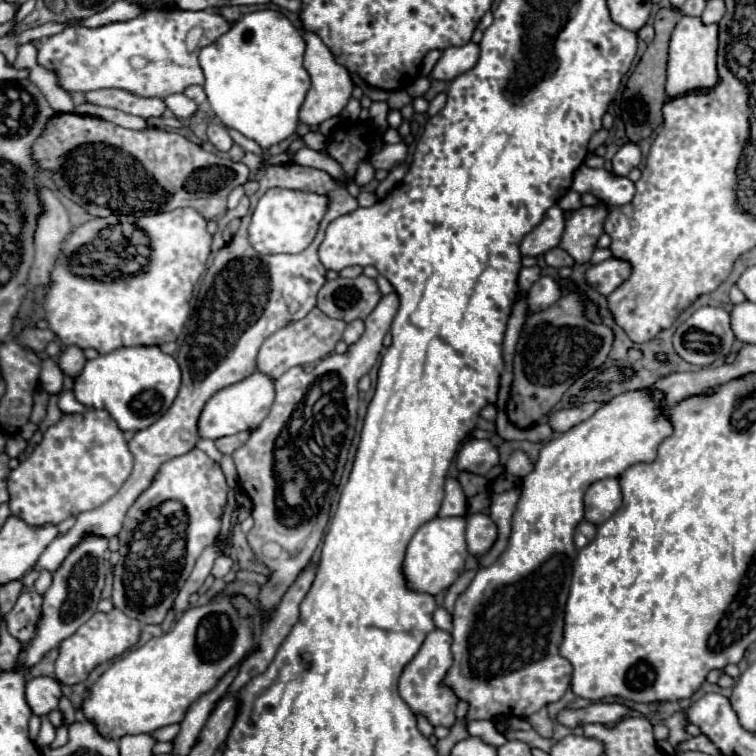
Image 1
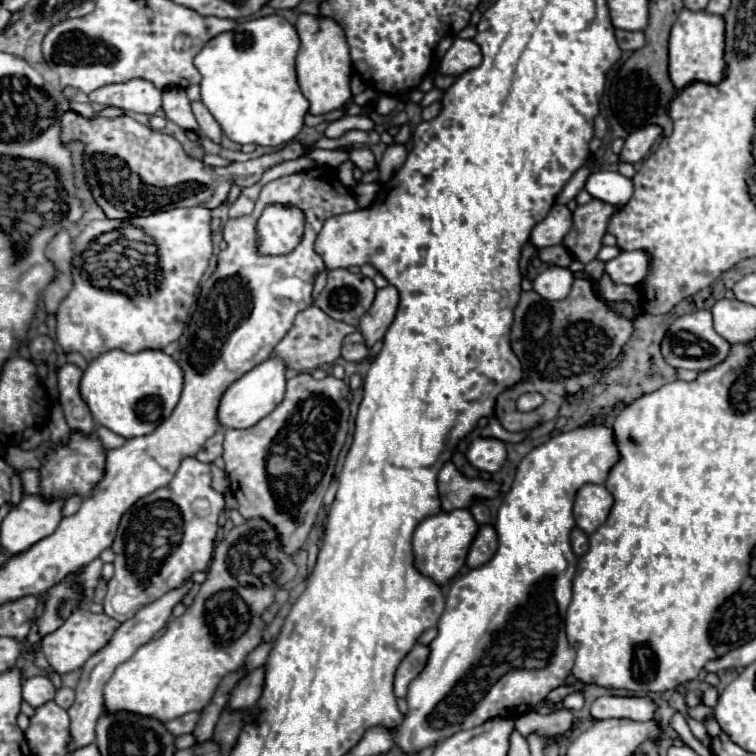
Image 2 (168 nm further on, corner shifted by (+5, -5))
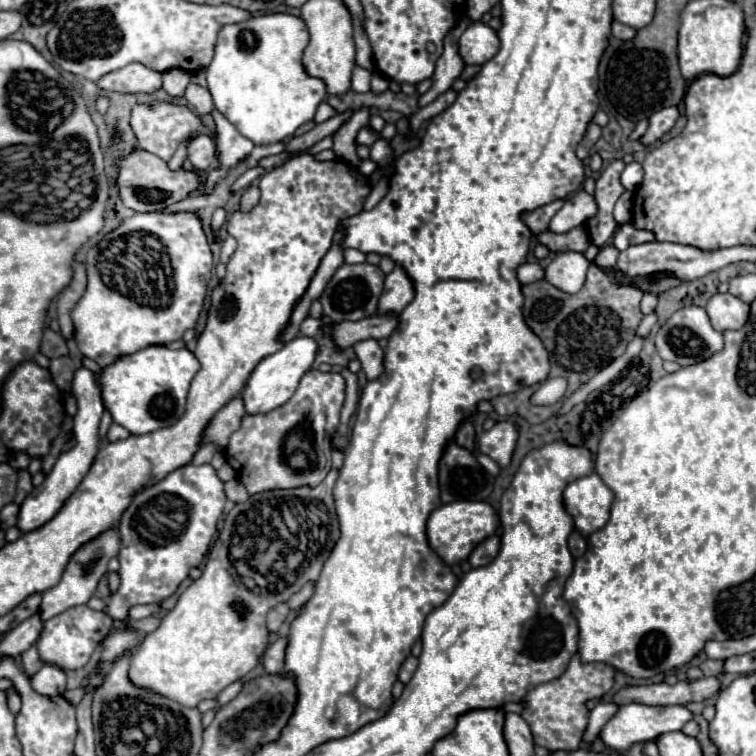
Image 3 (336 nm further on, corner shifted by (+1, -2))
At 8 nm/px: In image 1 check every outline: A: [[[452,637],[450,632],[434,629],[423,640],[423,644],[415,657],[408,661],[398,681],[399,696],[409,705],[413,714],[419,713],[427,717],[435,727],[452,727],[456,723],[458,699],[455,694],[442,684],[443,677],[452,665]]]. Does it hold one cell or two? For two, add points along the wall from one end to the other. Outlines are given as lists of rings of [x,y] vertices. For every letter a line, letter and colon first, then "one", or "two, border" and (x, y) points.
A: one

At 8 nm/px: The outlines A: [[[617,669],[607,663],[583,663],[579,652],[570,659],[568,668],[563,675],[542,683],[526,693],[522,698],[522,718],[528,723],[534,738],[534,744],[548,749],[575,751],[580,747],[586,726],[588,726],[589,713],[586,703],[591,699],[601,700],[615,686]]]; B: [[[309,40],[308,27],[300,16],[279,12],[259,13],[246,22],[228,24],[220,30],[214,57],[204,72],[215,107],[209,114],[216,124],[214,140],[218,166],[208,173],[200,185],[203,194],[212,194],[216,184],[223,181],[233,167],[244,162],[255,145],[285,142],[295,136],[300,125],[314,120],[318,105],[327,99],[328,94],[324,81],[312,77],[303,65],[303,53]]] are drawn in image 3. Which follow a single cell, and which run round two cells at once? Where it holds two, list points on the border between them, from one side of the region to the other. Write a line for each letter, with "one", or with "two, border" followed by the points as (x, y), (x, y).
A: one
B: two, border (215, 109), (219, 110), (254, 145)

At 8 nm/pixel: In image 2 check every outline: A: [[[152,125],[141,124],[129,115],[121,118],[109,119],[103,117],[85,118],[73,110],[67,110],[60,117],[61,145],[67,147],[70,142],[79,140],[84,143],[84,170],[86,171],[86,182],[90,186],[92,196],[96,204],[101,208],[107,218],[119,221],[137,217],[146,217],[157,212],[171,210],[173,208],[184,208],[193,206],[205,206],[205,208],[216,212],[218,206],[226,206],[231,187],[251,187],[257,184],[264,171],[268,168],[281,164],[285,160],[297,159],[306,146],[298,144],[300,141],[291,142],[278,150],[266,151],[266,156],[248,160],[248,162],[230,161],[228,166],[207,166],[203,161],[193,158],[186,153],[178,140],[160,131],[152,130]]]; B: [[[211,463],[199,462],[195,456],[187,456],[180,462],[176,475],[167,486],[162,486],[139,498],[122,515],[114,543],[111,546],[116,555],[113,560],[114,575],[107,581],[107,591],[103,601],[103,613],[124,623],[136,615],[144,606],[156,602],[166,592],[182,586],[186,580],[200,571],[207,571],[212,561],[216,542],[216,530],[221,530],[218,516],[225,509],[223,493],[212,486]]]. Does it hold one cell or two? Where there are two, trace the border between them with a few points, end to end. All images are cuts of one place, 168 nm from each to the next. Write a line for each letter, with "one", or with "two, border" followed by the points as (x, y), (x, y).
A: one
B: one

